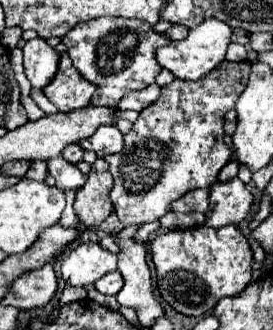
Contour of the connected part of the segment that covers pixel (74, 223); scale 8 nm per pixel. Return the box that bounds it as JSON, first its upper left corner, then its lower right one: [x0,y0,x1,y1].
[61,192,81,230]

